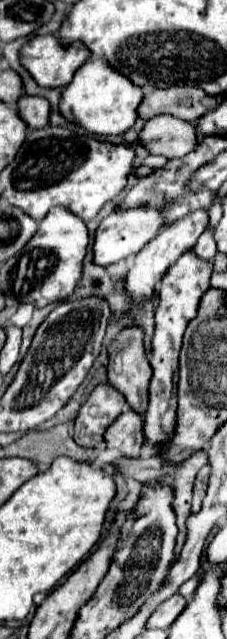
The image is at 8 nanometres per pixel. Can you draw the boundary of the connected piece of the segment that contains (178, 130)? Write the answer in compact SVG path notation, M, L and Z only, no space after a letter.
M156 115L154 119L148 119L138 137L150 155L162 155L166 159L184 157L198 143L196 127L172 115Z

